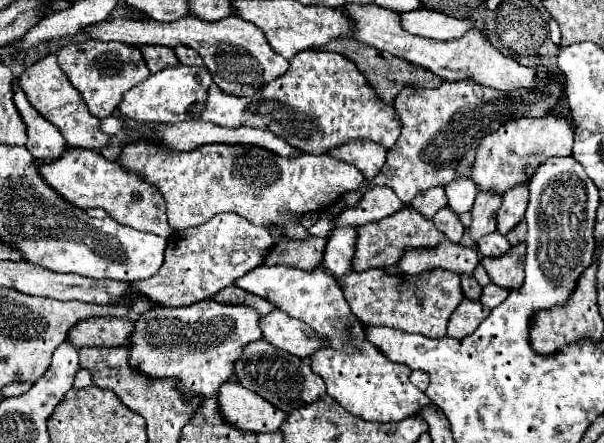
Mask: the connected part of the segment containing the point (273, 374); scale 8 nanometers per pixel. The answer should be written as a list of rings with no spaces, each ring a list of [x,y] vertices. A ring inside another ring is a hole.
[[[263,338],[245,346],[243,358],[235,364],[235,374],[239,376],[239,380],[245,388],[263,396],[267,402],[271,402],[273,406],[281,408],[287,414],[293,408],[311,404],[313,400],[319,400],[325,394],[325,382],[321,380],[321,376],[313,374],[311,368],[301,358],[273,348]]]

